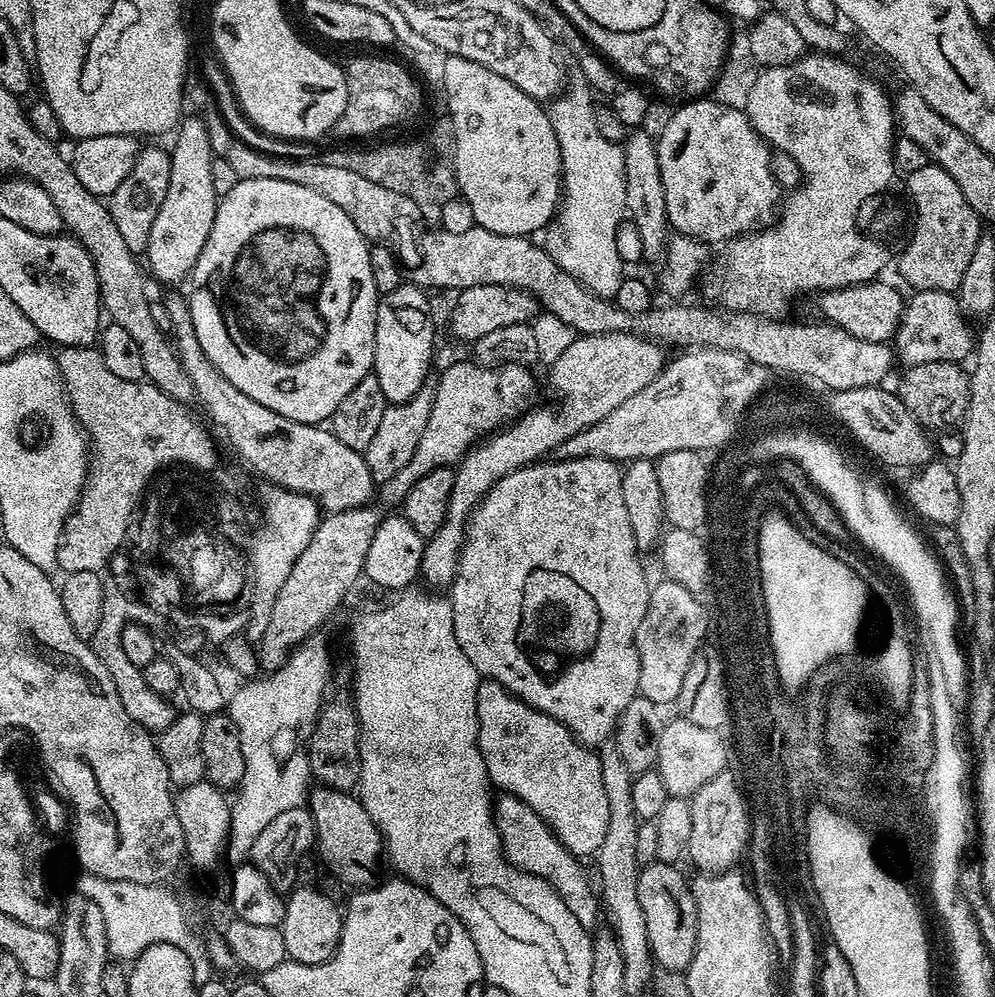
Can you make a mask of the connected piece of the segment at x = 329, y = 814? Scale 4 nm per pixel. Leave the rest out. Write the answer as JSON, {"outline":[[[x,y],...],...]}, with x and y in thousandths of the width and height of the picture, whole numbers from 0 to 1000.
{"outline":[[[318,788],[313,791],[308,806],[316,820],[316,828],[318,829],[316,851],[319,856],[322,854],[323,860],[321,859],[321,862],[324,864],[325,870],[331,876],[339,879],[351,892],[365,893],[375,890],[380,883],[378,870],[382,867],[382,859],[384,863],[384,840],[382,831],[378,829],[372,816],[368,816],[366,805],[354,794],[341,794],[335,790]]]}

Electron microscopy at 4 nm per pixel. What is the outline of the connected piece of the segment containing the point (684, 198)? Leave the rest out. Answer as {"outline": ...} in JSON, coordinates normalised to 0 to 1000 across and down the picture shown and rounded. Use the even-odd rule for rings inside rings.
{"outline":[[[696,98],[680,108],[683,109],[668,122],[663,136],[661,132],[663,174],[669,191],[672,226],[682,236],[696,237],[713,247],[727,246],[757,230],[775,226],[786,201],[786,188],[777,173],[777,153],[756,129],[751,115],[717,98]]]}

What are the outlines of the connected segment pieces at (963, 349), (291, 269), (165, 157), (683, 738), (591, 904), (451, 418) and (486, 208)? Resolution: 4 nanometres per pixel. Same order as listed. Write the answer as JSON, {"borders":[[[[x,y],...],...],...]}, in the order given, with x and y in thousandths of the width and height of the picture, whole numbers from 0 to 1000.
{"borders":[[[[947,291],[918,292],[912,298],[909,315],[898,338],[898,357],[906,366],[918,369],[927,363],[969,363],[979,353],[979,329],[965,310],[964,300]]],[[[275,179],[240,181],[231,195],[220,198],[215,227],[211,227],[211,239],[207,239],[207,247],[203,247],[203,255],[199,255],[199,263],[193,268],[193,293],[188,294],[188,299],[195,335],[199,335],[199,347],[203,347],[207,359],[225,376],[227,383],[231,383],[231,387],[239,387],[249,401],[263,403],[267,411],[275,411],[275,415],[283,415],[283,419],[291,419],[295,423],[325,426],[333,422],[336,411],[340,411],[340,403],[344,403],[344,399],[348,399],[348,395],[352,395],[352,391],[356,391],[356,387],[374,373],[380,294],[376,275],[372,272],[371,248],[371,242],[367,241],[360,227],[352,223],[348,211],[344,211],[344,207],[336,207],[332,199],[324,199],[324,195],[308,191],[308,187]]],[[[142,147],[139,158],[135,162],[135,171],[127,175],[123,187],[115,191],[115,195],[108,198],[107,204],[119,232],[127,247],[138,255],[148,254],[151,231],[155,227],[155,219],[159,219],[159,211],[163,203],[167,203],[167,187],[171,187],[171,152],[168,147]]],[[[689,720],[682,721],[672,721],[665,732],[665,740],[661,740],[658,773],[662,774],[665,784],[669,784],[672,799],[693,800],[718,779],[729,777],[734,750],[730,742],[728,747],[723,733],[709,732],[706,728],[697,728],[697,724]]],[[[499,797],[496,802],[496,821],[503,838],[503,848],[507,850],[507,860],[518,871],[549,884],[565,901],[565,905],[573,909],[577,921],[581,921],[587,931],[598,932],[603,913],[605,917],[605,903],[597,890],[596,880],[594,883],[590,873],[583,868],[586,867],[584,860],[569,853],[569,849],[565,849],[563,842],[555,836],[552,826],[520,798]]],[[[470,361],[452,366],[443,375],[442,383],[437,384],[432,423],[428,423],[428,431],[424,431],[420,451],[416,451],[416,459],[412,459],[396,479],[381,486],[380,502],[382,497],[384,505],[405,507],[408,495],[420,479],[432,475],[432,471],[437,469],[461,466],[483,441],[522,421],[540,404],[539,377],[534,368],[525,365],[487,367]]],[[[450,56],[447,61],[446,92],[450,95],[448,112],[454,119],[459,187],[478,220],[475,222],[483,229],[496,231],[496,235],[534,238],[542,234],[556,224],[565,200],[565,158],[548,105],[533,94],[525,94],[505,74],[496,74],[496,70],[472,62],[472,58]]]]}

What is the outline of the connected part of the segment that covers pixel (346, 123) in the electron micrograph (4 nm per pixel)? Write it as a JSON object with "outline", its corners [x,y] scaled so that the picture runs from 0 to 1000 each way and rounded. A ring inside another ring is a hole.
{"outline":[[[385,55],[358,56],[346,68],[350,87],[348,110],[340,118],[336,132],[342,136],[374,136],[389,128],[398,128],[414,120],[422,112],[426,100],[418,80],[398,60],[385,60]]]}

